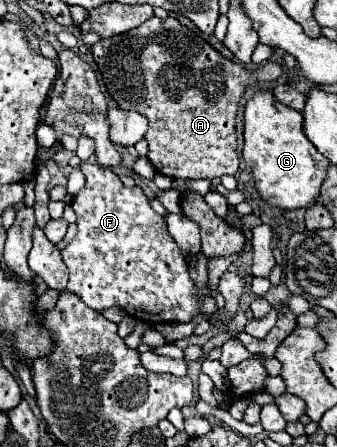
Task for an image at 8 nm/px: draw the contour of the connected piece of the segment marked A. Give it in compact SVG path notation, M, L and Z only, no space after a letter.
M156 16L148 18L138 28L124 34L98 40L92 46L94 60L102 72L108 94L124 110L134 110L148 120L148 160L158 174L170 176L174 180L198 180L198 178L220 178L224 174L238 174L238 154L236 154L236 112L244 90L254 82L270 82L282 74L280 64L268 62L266 70L248 72L240 64L226 60L218 54L206 40L196 32L182 26L174 16L160 20Z

